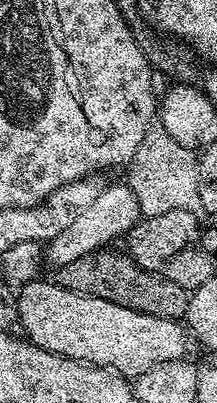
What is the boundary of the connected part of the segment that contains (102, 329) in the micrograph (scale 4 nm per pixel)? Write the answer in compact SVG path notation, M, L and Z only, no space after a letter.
M37 279L19 286L16 316L19 328L25 329L23 332L27 340L47 353L85 361L87 365L100 365L129 379L141 377L150 371L150 367L189 356L190 333L179 320L146 315L142 311L110 303L110 299L93 297L87 291L75 293L64 285L44 280Z

